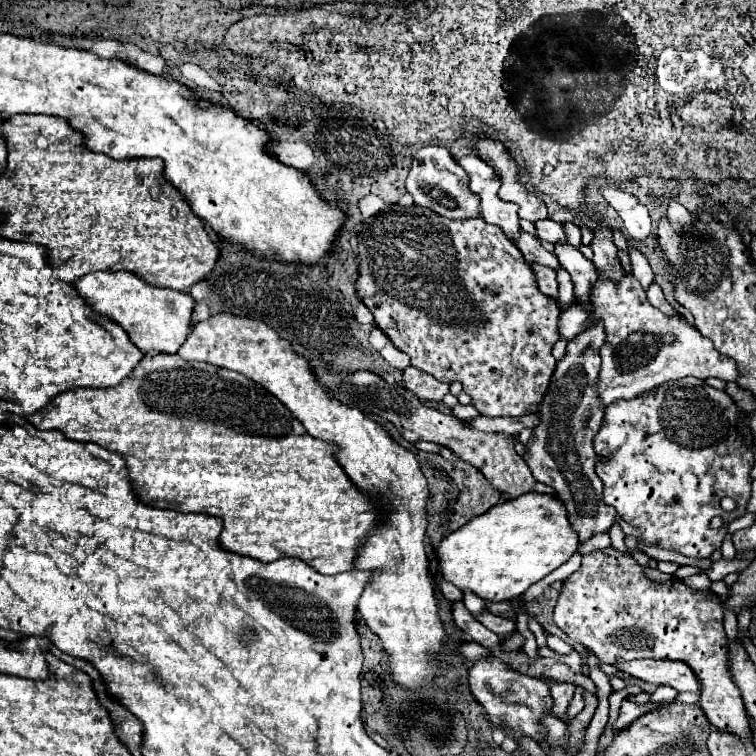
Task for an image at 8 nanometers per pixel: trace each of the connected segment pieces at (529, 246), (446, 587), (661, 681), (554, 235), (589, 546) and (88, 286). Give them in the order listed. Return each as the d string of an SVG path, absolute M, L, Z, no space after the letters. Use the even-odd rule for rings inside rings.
M520 232L520 238L514 242L516 246L518 246L518 250L522 252L522 256L524 256L524 260L526 262L538 262L538 264L546 264L546 266L550 266L552 270L554 268L560 268L560 264L558 264L558 258L554 256L554 254L550 254L550 252L546 252L542 246L540 246L540 240L536 238L536 236L532 236L532 234L528 234L528 232Z
M440 580L440 582L438 582L438 586L440 586L442 596L444 596L444 598L448 598L450 602L454 602L454 600L462 600L462 590L460 590L458 586L454 586L454 584L446 582L446 580Z
M630 660L614 662L614 666L620 672L626 672L632 678L648 682L652 686L672 686L678 692L698 692L694 672L676 660Z
M546 218L546 220L534 222L534 226L536 226L536 236L540 240L552 242L552 244L556 244L558 240L566 240L566 234L564 234L564 230L562 230L562 226L558 222L552 222L552 220Z
M600 533L596 534L596 536L592 536L590 540L582 542L580 548L578 548L578 552L580 552L580 554L590 554L590 552L594 552L594 550L603 550L610 545L611 539L609 533Z
M90 272L74 280L72 286L96 314L106 316L118 326L122 326L132 344L142 352L176 354L192 330L190 326L190 314L194 308L192 296L184 292L142 284L142 280L138 280L130 272Z

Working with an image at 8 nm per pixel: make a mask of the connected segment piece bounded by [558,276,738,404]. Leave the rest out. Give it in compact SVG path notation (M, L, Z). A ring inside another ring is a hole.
M624 276L620 282L598 278L590 290L590 310L582 308L578 300L572 306L562 308L558 316L558 336L570 342L590 324L600 320L606 330L606 340L600 350L602 366L598 382L598 394L604 404L612 404L614 400L632 400L642 392L658 388L662 382L686 376L702 380L714 376L724 382L734 382L738 376L734 360L722 356L714 344L710 344L710 340L706 340L682 316L666 316L654 308L648 302L642 284L634 276Z

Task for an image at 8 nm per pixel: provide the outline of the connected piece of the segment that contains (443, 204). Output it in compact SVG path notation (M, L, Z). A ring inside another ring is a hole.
M426 144L422 146L412 162L410 162L410 172L406 178L406 190L412 194L414 204L426 206L434 210L436 214L450 218L450 220L464 220L464 218L478 218L478 198L470 192L466 172L454 164L452 154L438 144Z

